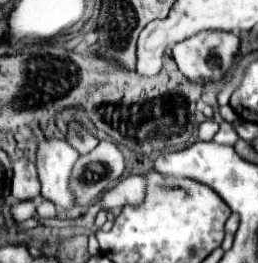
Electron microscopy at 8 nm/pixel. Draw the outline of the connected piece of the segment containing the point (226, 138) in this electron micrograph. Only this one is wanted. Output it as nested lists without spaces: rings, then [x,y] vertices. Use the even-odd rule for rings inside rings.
[[[222,123],[220,125],[220,131],[216,133],[216,137],[214,137],[214,141],[216,143],[224,143],[224,145],[234,145],[236,141],[238,141],[238,133],[236,133],[236,129],[232,127],[232,123]]]

